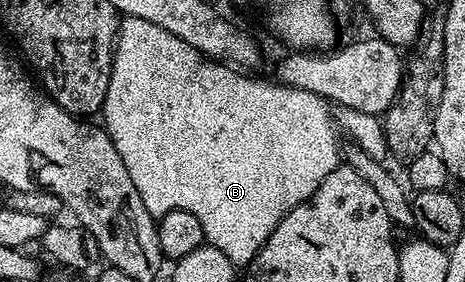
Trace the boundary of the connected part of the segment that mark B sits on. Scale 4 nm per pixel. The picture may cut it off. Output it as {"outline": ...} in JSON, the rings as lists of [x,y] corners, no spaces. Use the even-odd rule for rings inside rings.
{"outline":[[[127,16],[121,21],[118,29],[118,40],[114,44],[114,68],[110,72],[108,94],[102,103],[101,119],[104,118],[106,133],[112,138],[116,146],[116,154],[124,158],[124,166],[132,183],[136,186],[144,206],[156,218],[161,218],[170,212],[170,204],[180,210],[188,210],[188,214],[196,214],[200,218],[200,226],[204,226],[205,243],[220,250],[236,266],[245,266],[256,258],[256,254],[264,246],[264,242],[276,230],[276,226],[293,208],[304,203],[332,174],[332,170],[339,167],[340,148],[334,145],[334,120],[330,117],[331,105],[322,97],[312,94],[308,90],[287,88],[277,82],[269,84],[266,80],[253,80],[253,75],[243,74],[239,69],[225,63],[215,62],[193,48],[188,42],[176,38],[168,30],[136,16]]]}

